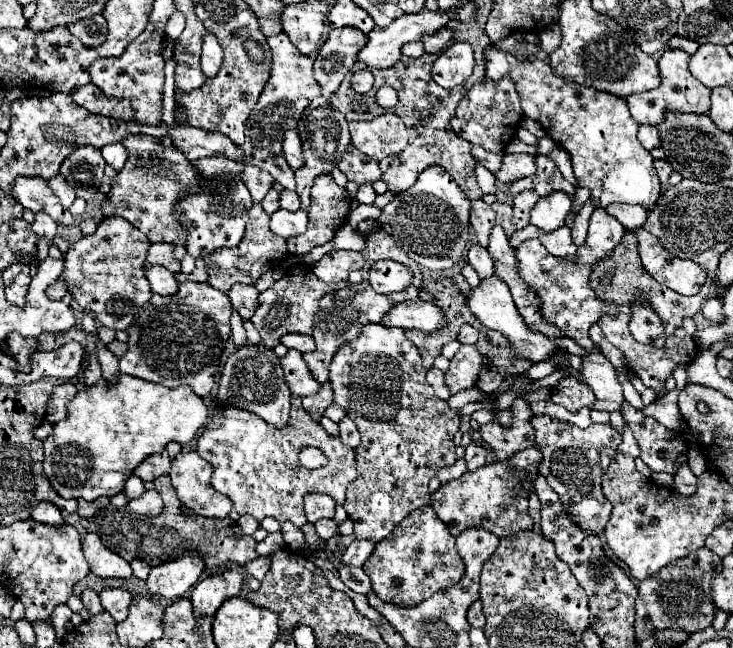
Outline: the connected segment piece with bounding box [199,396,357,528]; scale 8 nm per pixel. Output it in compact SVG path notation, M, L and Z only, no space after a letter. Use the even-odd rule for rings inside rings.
M293 396L291 398L291 418L283 428L273 428L271 424L265 424L257 414L251 414L247 410L239 410L233 406L227 408L217 408L215 416L209 424L205 424L201 436L199 436L199 454L213 464L213 488L221 494L225 494L231 502L233 502L233 510L243 514L251 514L255 516L259 522L265 516L273 516L279 522L293 522L297 528L301 528L307 518L303 512L303 496L311 494L311 492L319 492L319 494L327 494L331 496L337 504L345 502L345 490L349 486L349 482L357 476L355 470L355 448L347 446L341 442L339 436L329 436L327 430L315 422L305 408L301 408L301 398ZM303 446L317 446L323 450L323 454L327 456L327 466L317 468L317 470L307 470L299 464L297 460L297 452Z

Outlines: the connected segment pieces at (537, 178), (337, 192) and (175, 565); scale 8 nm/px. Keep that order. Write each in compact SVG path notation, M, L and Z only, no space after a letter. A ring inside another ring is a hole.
M537 156L537 172L531 178L521 178L513 184L507 184L505 194L507 196L517 196L523 190L533 190L539 196L547 196L549 192L569 192L571 200L575 200L575 186L569 184L555 162L549 156Z
M321 174L313 188L311 188L311 208L309 208L309 224L307 224L307 232L297 236L297 238L289 238L287 240L287 246L289 246L289 252L293 256L305 256L309 254L315 246L321 246L325 242L329 242L335 232L347 222L347 216L349 216L349 210L351 210L351 198L347 194L345 188L337 186L333 176L331 174Z
M187 552L179 560L153 566L147 578L147 592L163 602L175 602L199 582L203 570L203 560L193 552Z

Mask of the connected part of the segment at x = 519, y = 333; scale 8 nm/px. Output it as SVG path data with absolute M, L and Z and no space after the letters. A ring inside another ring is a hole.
M497 276L487 278L487 280L481 280L481 286L469 292L467 304L469 304L471 312L481 320L481 324L485 324L487 328L493 328L493 330L505 334L505 338L509 340L511 350L515 352L515 356L525 358L525 360L529 360L529 362L533 362L533 364L535 364L535 362L541 362L541 360L547 360L558 348L564 348L568 352L571 352L571 354L575 354L579 357L583 357L587 354L587 350L581 348L581 346L570 338L549 340L545 334L533 332L533 330L525 324L523 316L517 312L517 306L513 304L513 298L511 298L511 294L509 294L507 284L501 282Z

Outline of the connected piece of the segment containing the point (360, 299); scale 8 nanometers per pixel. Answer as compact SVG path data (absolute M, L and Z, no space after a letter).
M361 268L361 274L363 274L361 284L341 288L335 292L327 292L319 302L319 312L313 322L315 350L305 354L303 358L305 358L311 374L321 384L325 384L329 380L329 364L331 364L333 356L337 354L337 348L345 346L349 340L355 340L365 324L369 324L369 322L381 324L381 316L385 316L385 312L389 312L389 308L393 308L393 304L401 304L403 300L417 300L421 284L423 284L423 274L419 272L407 290L397 292L397 294L377 294L377 292L373 292L373 288L367 282L367 268Z

